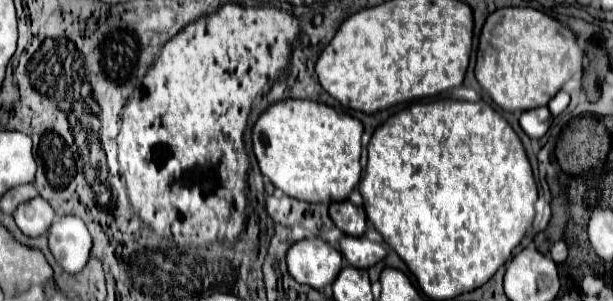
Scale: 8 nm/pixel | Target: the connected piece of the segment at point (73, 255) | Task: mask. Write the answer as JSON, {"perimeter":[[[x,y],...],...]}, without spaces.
{"perimeter":[[[66,215],[56,219],[50,227],[48,241],[54,259],[72,275],[82,271],[90,259],[92,235],[80,217]]]}

